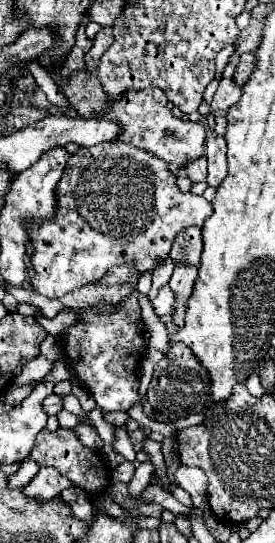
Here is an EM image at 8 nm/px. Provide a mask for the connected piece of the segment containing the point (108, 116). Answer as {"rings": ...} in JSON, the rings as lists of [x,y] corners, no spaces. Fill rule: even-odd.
{"rings":[[[59,68],[49,70],[55,80],[59,82],[61,92],[69,100],[69,104],[77,110],[77,114],[85,120],[109,120],[115,124],[121,124],[121,134],[117,136],[119,142],[127,142],[135,148],[147,150],[155,156],[159,156],[165,162],[173,162],[177,166],[187,166],[191,160],[205,154],[205,126],[201,122],[183,120],[171,114],[169,100],[165,98],[165,92],[159,88],[143,88],[143,90],[127,90],[125,96],[119,96],[117,100],[109,100],[109,96],[103,92],[101,80],[97,76],[97,70],[79,70],[67,80],[61,78]]]}

